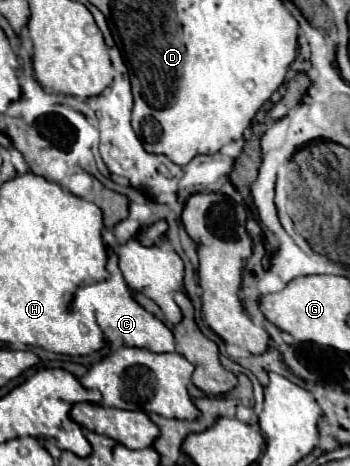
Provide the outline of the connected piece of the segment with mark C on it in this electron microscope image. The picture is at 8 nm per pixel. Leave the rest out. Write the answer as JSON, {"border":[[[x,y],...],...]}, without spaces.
{"border":[[[111,252],[108,258],[108,272],[110,278],[104,282],[96,282],[90,286],[84,286],[76,292],[76,298],[72,302],[72,306],[76,310],[82,310],[86,306],[94,308],[96,312],[96,320],[98,326],[102,328],[106,340],[114,346],[114,348],[122,348],[122,346],[132,346],[132,348],[144,348],[150,352],[174,352],[174,336],[170,332],[168,326],[164,326],[158,318],[154,318],[150,312],[146,312],[130,294],[130,290],[126,288],[126,282],[122,280],[122,272],[118,266],[118,256]]]}

